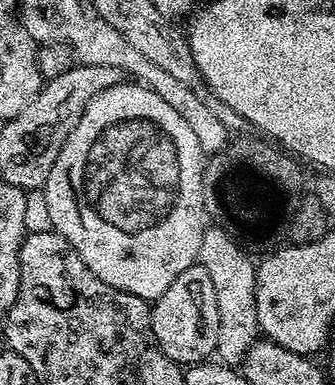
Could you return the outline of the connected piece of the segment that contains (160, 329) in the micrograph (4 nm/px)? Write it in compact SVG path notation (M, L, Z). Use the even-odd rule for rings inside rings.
M195 263L184 271L153 302L150 322L154 332L154 342L162 348L162 354L183 367L193 367L215 356L217 336L220 335L220 318L217 311L216 292L212 287L212 278L202 264Z

